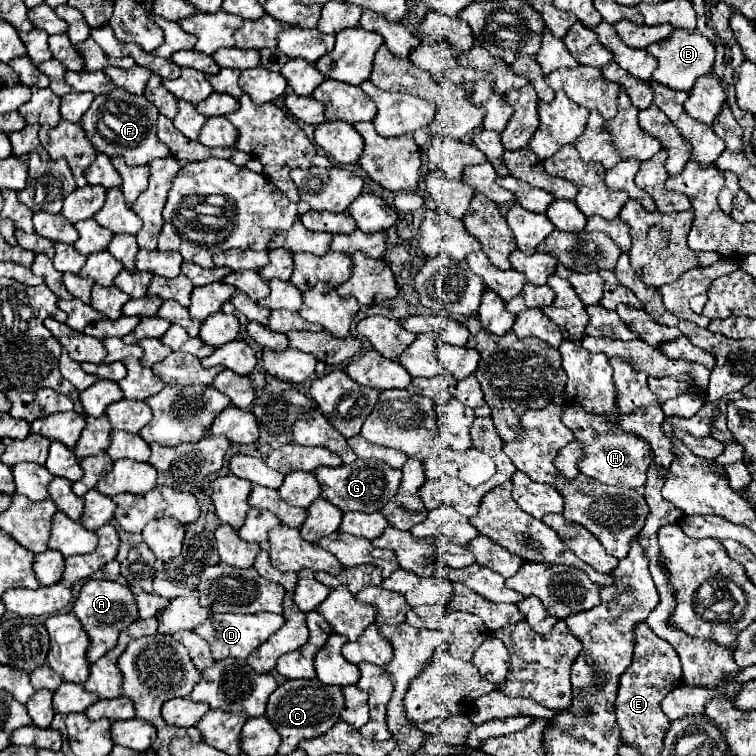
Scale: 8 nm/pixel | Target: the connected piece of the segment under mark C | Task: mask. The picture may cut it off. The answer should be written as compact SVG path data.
M298 678L298 680L286 680L284 684L280 684L270 694L268 708L266 708L266 718L282 736L278 754L290 754L298 748L300 740L316 738L328 732L340 720L342 708L344 708L344 694L340 686L322 684L318 678L312 678L312 680Z

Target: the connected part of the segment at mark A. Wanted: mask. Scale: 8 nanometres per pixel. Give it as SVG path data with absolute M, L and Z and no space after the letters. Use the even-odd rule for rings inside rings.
M88 580L82 590L80 596L74 602L72 612L78 616L78 620L82 622L84 630L88 632L92 644L88 650L88 662L96 662L100 660L106 652L110 652L116 646L118 634L122 630L126 630L132 622L138 620L138 610L136 610L136 598L132 594L132 590L124 584L118 582L110 582L110 580Z

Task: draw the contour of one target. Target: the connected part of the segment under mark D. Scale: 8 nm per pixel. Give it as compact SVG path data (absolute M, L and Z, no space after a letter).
M260 612L260 614L210 614L204 624L194 628L194 632L210 644L214 660L224 660L224 658L230 658L230 656L232 658L248 658L276 630L280 630L282 624L284 624L284 616L282 614L270 614L270 612Z

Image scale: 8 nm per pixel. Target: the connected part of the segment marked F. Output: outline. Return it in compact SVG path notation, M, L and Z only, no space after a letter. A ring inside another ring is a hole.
M116 88L112 94L96 96L92 108L88 108L80 122L98 152L108 154L110 158L120 154L124 156L126 164L140 166L150 164L156 158L166 158L170 154L168 146L162 144L156 136L156 118L158 110L150 100L144 96L132 96L124 88Z

